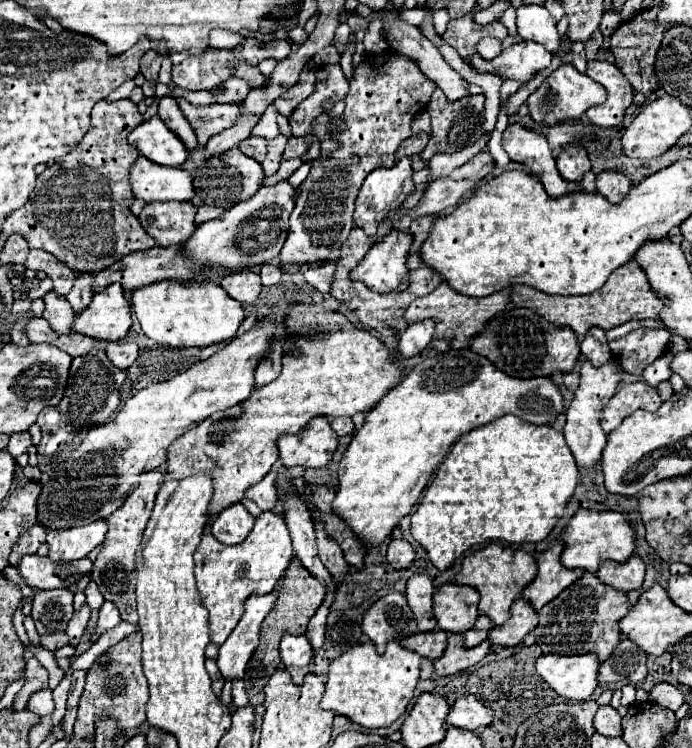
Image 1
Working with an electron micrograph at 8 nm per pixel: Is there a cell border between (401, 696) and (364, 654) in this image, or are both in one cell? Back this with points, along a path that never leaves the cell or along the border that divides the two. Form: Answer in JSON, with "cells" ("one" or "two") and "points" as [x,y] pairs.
{"cells":"one","points":[[386,685]]}

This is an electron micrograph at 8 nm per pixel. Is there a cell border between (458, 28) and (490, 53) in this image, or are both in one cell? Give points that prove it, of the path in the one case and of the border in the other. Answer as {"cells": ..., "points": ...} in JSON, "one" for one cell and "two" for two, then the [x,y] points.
{"cells":"two","points":[[478,53],[477,43],[479,43],[479,41],[482,38],[493,37],[494,39],[499,39],[500,41],[502,41]]}

